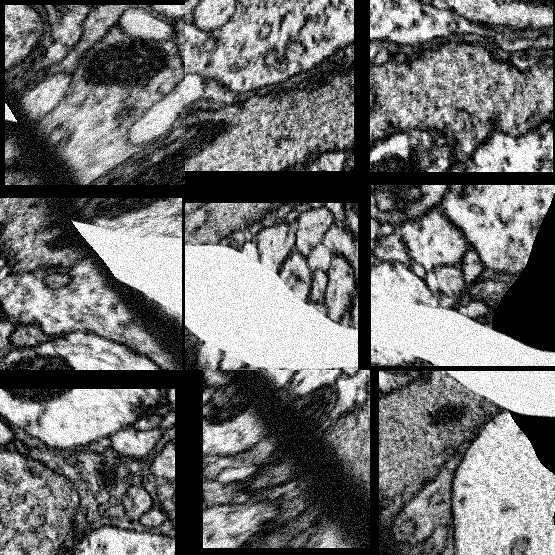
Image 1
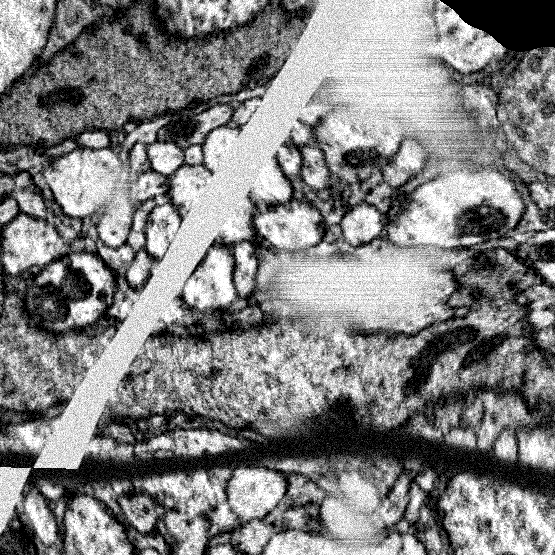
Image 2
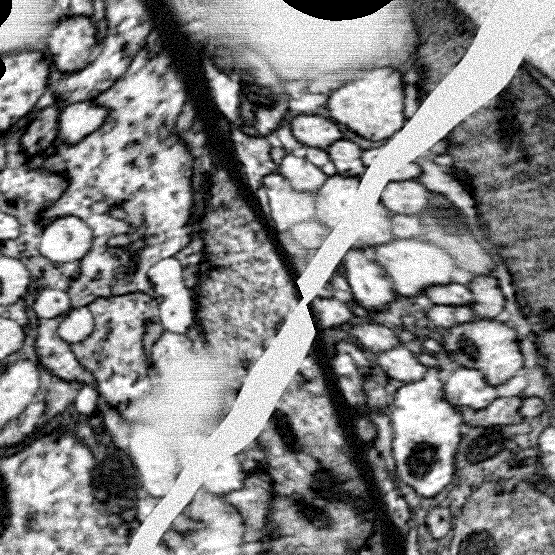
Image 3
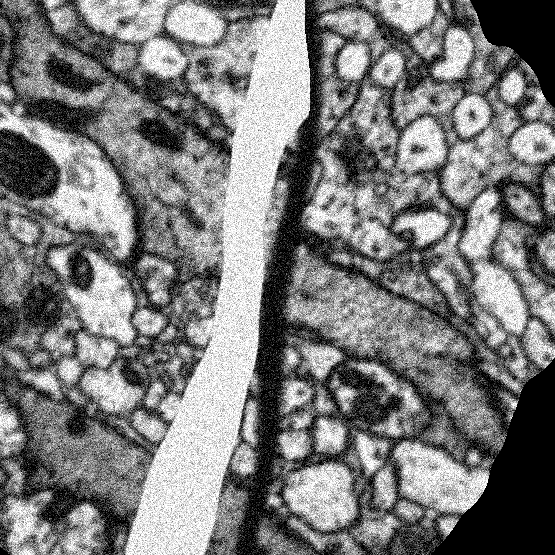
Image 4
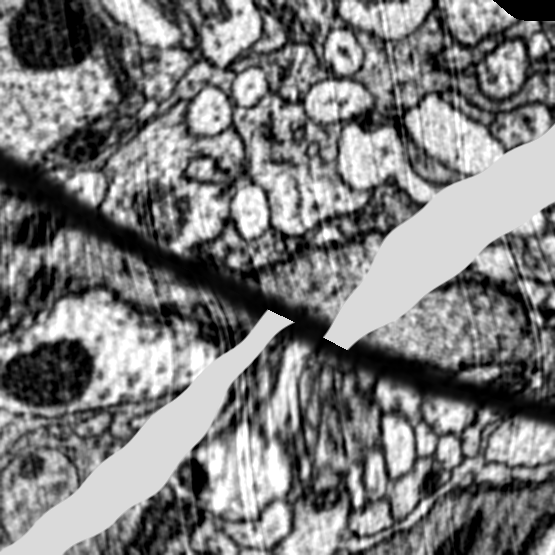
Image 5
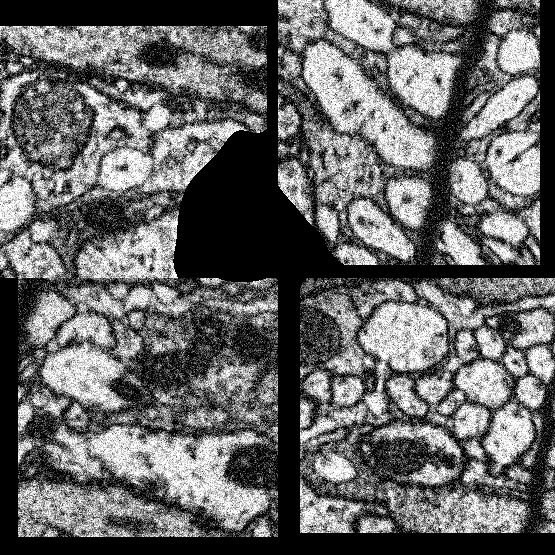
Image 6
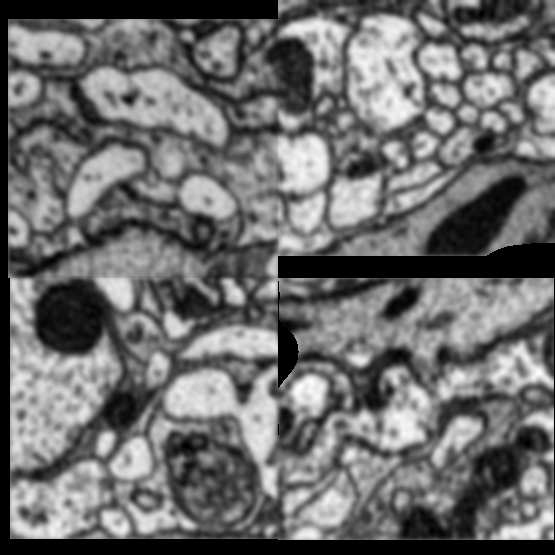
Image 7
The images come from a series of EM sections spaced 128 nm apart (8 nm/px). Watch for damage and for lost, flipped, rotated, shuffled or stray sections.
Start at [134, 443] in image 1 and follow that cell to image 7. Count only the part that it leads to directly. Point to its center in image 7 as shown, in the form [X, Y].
[305, 216]

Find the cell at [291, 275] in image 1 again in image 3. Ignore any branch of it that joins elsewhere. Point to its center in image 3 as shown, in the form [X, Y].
[303, 175]

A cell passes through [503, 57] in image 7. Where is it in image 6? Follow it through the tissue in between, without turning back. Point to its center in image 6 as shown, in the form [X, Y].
[447, 406]

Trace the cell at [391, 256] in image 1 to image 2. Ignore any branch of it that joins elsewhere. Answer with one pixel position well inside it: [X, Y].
[68, 229]

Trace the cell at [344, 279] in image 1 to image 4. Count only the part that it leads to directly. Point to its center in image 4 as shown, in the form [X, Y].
[330, 434]

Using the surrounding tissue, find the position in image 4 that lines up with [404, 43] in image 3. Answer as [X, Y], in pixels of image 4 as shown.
[349, 542]

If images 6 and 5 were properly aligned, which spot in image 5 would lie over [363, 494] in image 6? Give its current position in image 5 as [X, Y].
[532, 344]

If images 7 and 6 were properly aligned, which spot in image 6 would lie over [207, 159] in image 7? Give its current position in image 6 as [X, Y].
[345, 38]

